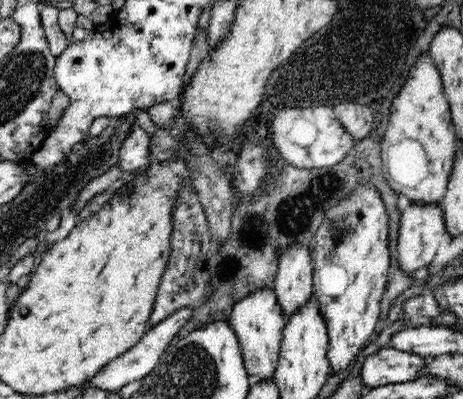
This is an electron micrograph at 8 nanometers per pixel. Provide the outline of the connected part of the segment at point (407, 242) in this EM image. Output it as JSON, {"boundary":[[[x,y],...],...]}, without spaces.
{"boundary":[[[441,203],[429,204],[411,204],[400,219],[397,231],[397,262],[401,271],[405,271],[407,275],[429,265],[435,257],[437,247],[441,245],[441,237],[445,235],[445,222],[443,222],[443,214],[441,211]]]}

